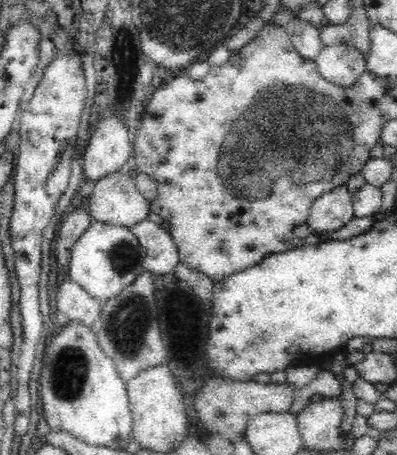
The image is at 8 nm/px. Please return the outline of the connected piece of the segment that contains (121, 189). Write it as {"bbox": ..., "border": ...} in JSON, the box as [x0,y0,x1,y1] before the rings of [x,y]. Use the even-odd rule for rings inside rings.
{"bbox":[85,166,151,229],"border":[[[125,166],[105,175],[102,179],[97,179],[94,189],[85,203],[93,221],[97,220],[107,226],[122,226],[131,229],[137,223],[148,219],[151,212],[150,202],[139,192],[135,177],[129,174]]]}

